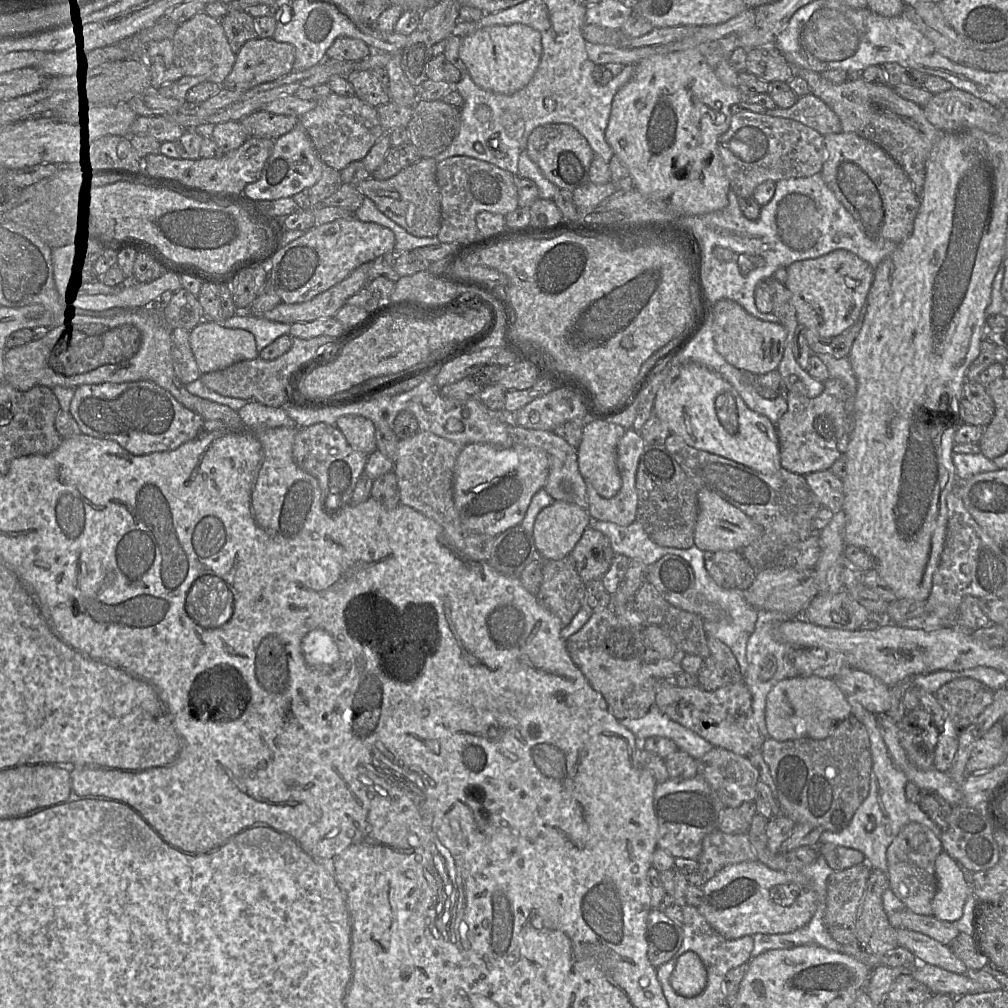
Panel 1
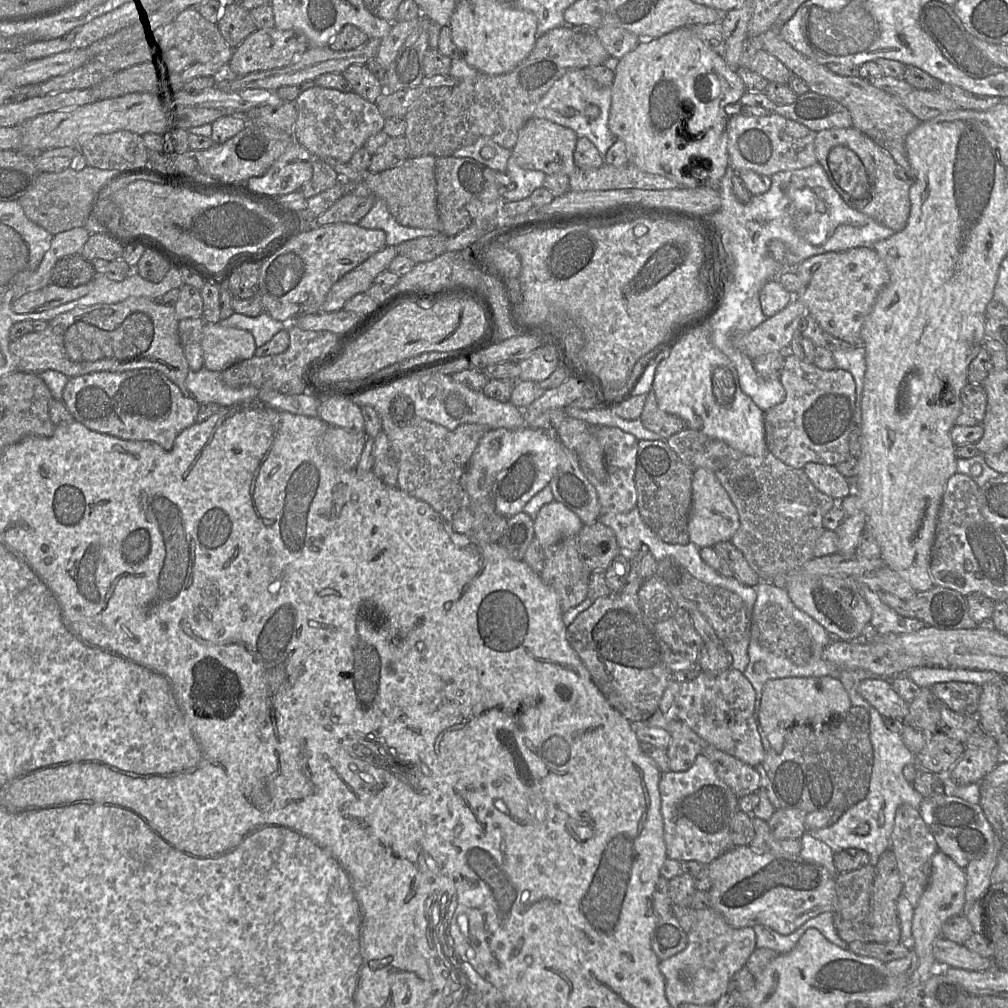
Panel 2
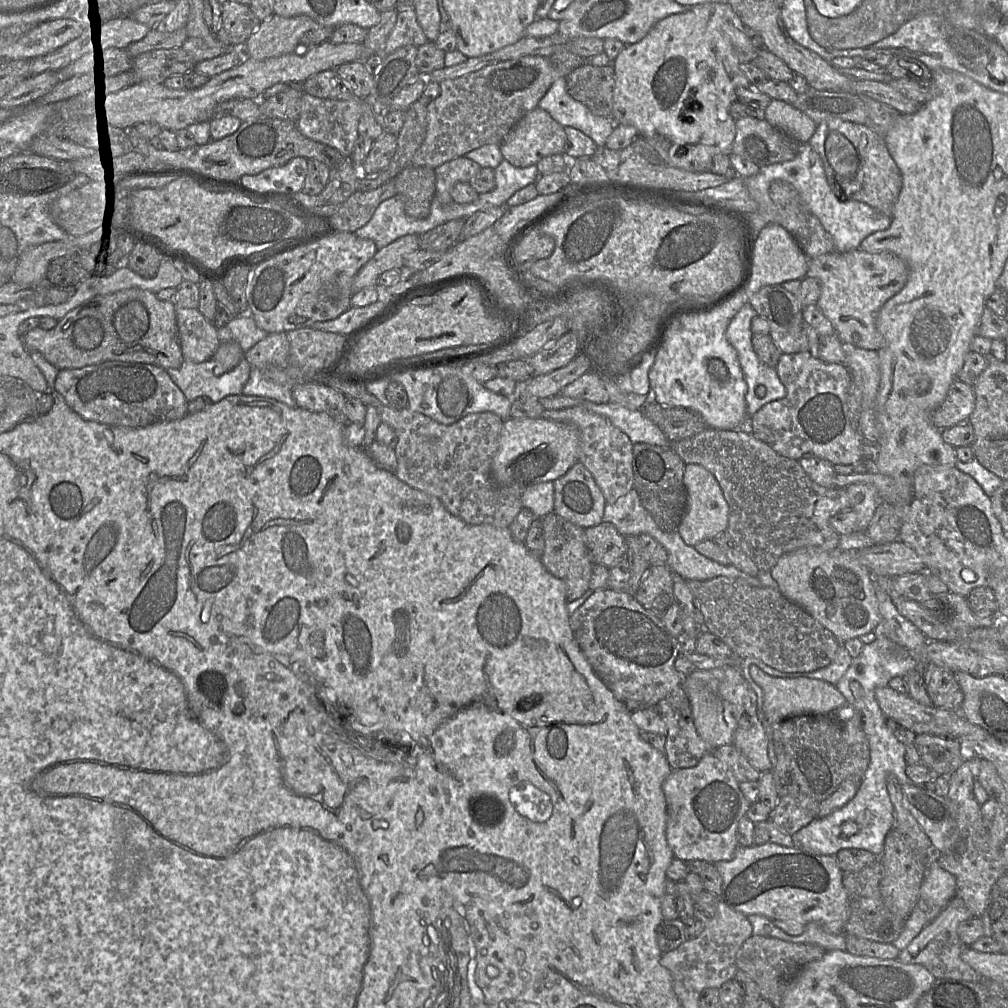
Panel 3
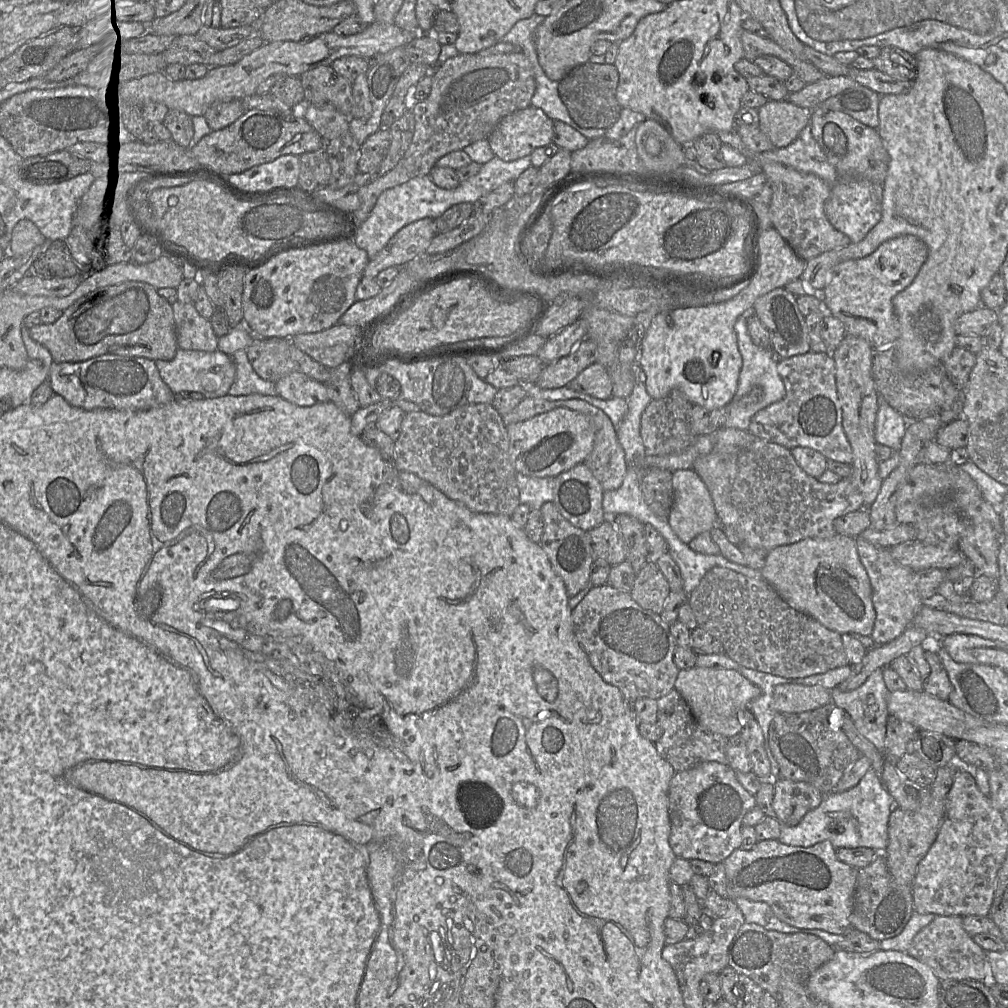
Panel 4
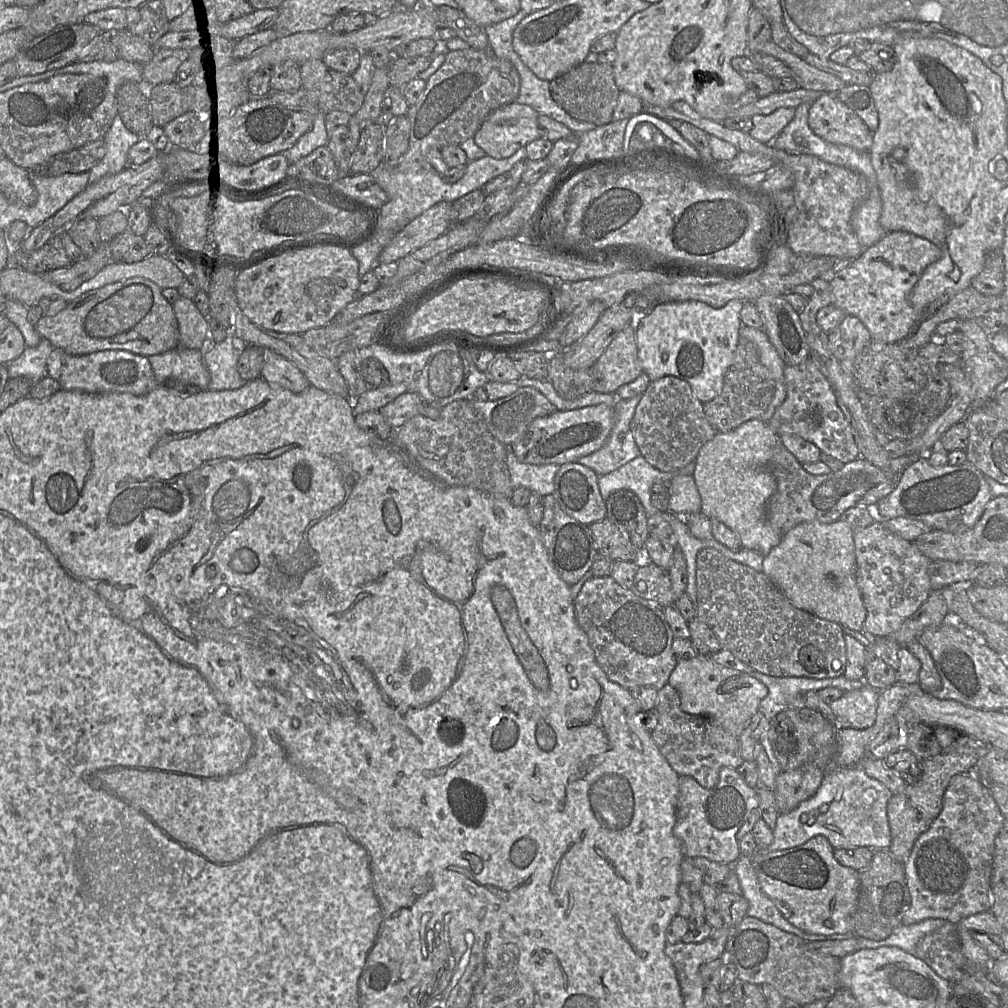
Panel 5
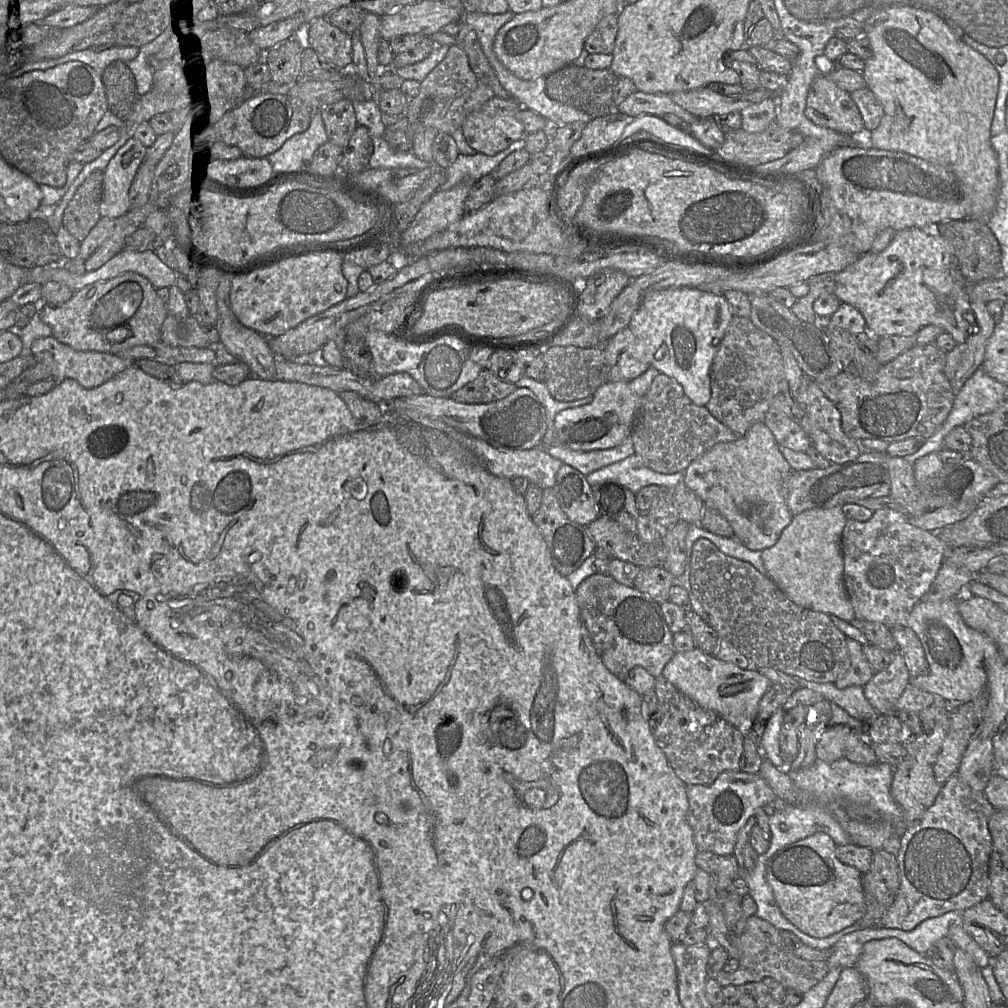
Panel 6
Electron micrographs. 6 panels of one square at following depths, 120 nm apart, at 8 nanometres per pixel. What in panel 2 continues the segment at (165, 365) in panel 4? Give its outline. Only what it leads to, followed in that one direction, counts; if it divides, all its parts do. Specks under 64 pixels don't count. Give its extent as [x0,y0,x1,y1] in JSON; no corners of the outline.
[185,367,258,407]

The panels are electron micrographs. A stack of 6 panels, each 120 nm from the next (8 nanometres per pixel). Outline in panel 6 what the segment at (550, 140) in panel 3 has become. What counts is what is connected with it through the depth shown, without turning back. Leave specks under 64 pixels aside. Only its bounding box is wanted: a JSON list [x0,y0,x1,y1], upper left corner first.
[461,96,525,156]

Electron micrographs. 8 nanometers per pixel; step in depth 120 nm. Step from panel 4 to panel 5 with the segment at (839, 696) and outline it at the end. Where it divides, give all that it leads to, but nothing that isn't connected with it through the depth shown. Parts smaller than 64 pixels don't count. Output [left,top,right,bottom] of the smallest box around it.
[829,684,880,729]

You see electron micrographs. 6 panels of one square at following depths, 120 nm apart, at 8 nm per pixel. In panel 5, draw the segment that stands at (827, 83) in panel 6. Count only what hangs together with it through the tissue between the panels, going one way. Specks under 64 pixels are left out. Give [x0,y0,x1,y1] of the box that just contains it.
[808,93,873,152]

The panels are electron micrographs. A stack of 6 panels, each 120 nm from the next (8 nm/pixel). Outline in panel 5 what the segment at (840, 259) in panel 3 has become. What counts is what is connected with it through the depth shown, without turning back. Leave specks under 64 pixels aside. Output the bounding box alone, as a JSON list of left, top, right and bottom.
[829,231,942,343]

